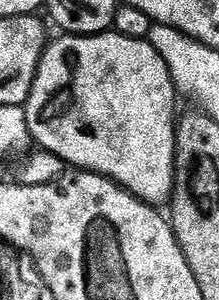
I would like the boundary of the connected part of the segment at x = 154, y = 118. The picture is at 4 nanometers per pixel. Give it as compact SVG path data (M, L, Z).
M102 35L100 37L87 37L84 39L61 39L65 41L48 42L45 54L41 56L41 62L35 75L35 83L31 87L29 101L23 106L29 136L37 141L46 153L53 153L65 161L66 166L77 171L97 173L101 177L109 177L116 185L132 193L138 200L148 203L153 207L160 206L160 201L168 202L173 195L173 175L177 164L177 127L179 124L179 112L177 113L177 97L179 90L174 85L171 75L167 71L167 63L155 51L155 47L148 40L128 41L125 37L116 35Z

